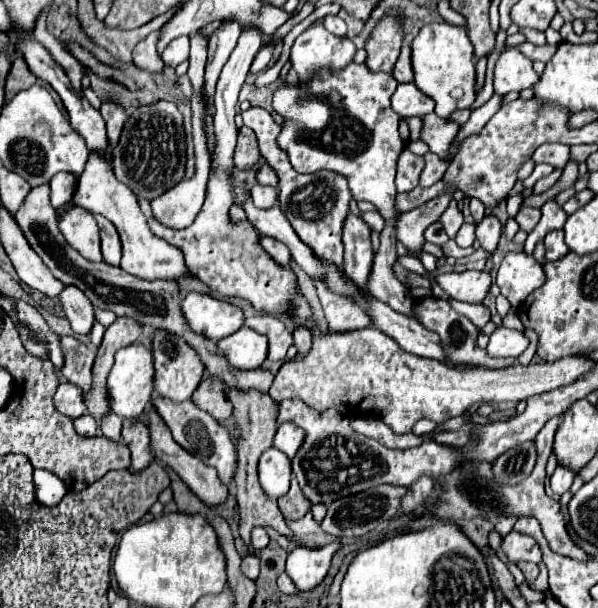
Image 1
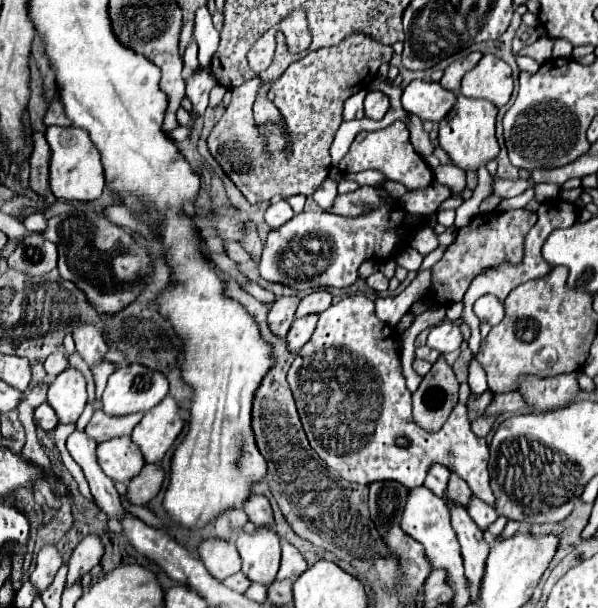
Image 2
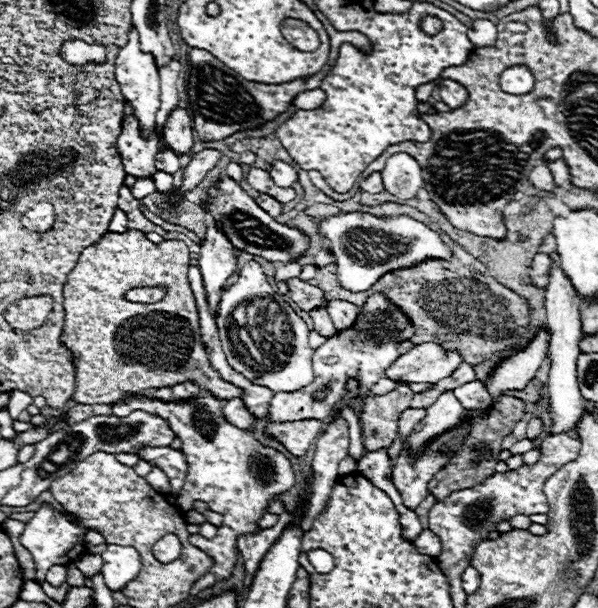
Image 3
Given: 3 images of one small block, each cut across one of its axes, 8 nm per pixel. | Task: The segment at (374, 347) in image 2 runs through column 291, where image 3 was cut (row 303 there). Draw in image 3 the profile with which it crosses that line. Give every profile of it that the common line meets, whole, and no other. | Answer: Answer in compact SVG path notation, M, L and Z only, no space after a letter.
M374 294L362 308L356 326L348 332L328 338L320 348L314 350L314 382L298 392L278 392L270 400L268 418L270 422L296 422L296 420L324 420L334 410L334 404L344 392L348 376L358 376L362 390L368 390L384 376L386 368L398 358L398 344L412 336L412 324L406 316L390 306L382 294Z

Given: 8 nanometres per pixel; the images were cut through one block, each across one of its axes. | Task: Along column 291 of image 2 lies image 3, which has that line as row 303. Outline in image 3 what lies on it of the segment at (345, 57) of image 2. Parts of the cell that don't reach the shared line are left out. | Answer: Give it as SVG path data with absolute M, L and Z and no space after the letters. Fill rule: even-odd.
M128 230L122 234L107 232L92 246L84 248L74 270L68 274L68 282L64 284L64 308L66 308L66 324L64 324L64 342L66 346L74 352L74 364L78 366L78 388L74 394L74 400L80 404L114 404L116 400L120 400L126 392L142 392L142 390L150 390L150 388L162 388L162 386L176 386L180 382L196 382L204 392L212 394L214 398L236 398L240 396L240 390L234 388L232 384L224 382L220 378L220 374L210 366L208 362L208 352L204 348L202 342L202 334L200 334L200 316L198 316L198 306L196 300L192 296L192 288L188 282L188 268L190 268L190 250L186 248L186 244L182 240L162 240L158 244L150 242L146 238L146 234L138 230ZM144 286L166 286L168 294L160 302L156 303L135 303L124 300L124 292L130 288L144 288Z

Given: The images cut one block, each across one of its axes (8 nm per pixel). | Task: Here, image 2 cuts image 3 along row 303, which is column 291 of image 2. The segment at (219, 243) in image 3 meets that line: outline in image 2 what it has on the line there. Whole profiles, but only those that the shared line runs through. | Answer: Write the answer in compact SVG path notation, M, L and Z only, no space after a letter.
M278 200L278 202L268 206L264 220L270 228L278 228L278 226L286 224L288 220L292 220L292 216L294 216L294 210L290 208L290 204L286 200Z

